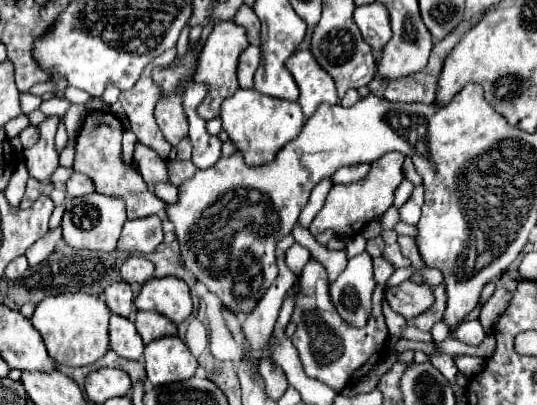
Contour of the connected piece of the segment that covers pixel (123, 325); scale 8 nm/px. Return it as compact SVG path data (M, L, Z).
M116 314L110 316L110 348L128 360L140 360L144 342L134 328L134 322L128 318L120 318Z

